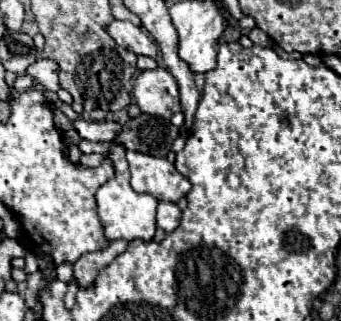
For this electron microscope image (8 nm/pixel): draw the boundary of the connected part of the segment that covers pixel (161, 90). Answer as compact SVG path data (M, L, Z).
M166 68L140 72L132 94L144 114L172 118L176 112L180 112L178 84Z

